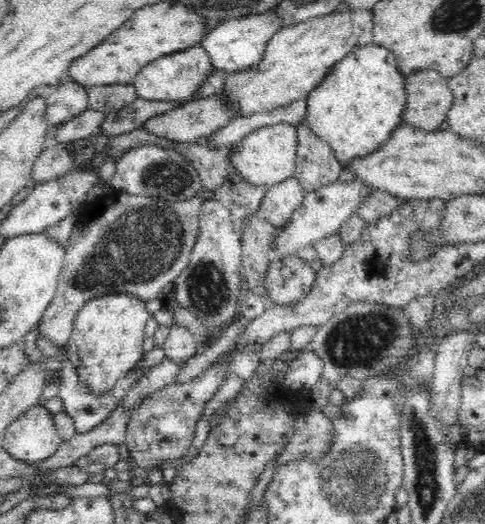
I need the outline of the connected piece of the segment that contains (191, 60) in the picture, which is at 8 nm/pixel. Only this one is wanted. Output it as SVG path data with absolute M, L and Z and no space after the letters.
M201 44L187 50L179 50L167 56L161 56L156 61L143 66L131 84L137 91L137 96L149 100L168 100L169 102L189 102L205 82L205 78L213 72L213 63L207 51Z

